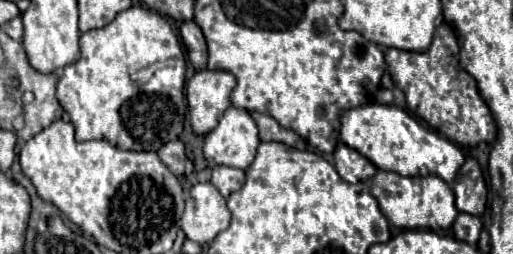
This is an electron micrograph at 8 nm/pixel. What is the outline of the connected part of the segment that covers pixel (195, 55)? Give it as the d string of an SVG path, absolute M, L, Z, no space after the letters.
M186 20L180 26L180 36L182 36L182 42L186 46L188 58L194 64L194 68L196 70L206 68L206 62L208 62L208 46L206 46L206 38L204 38L200 26L196 26L194 20Z

